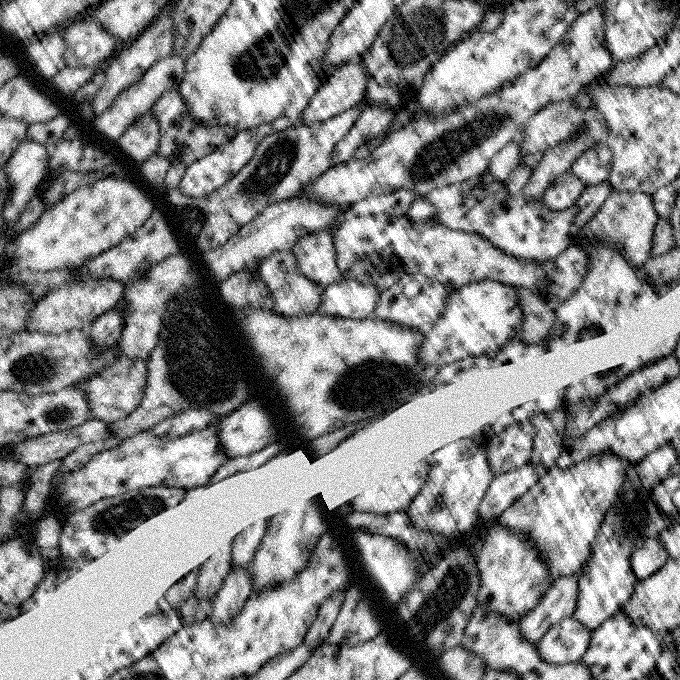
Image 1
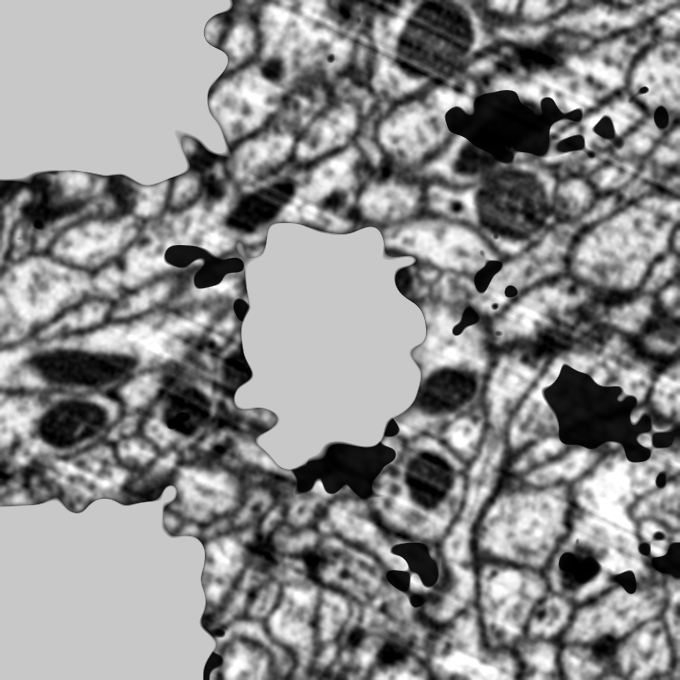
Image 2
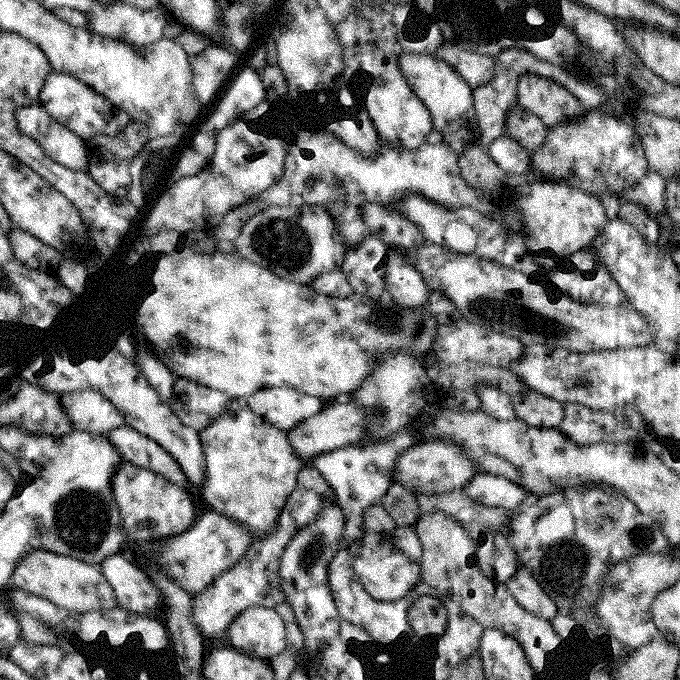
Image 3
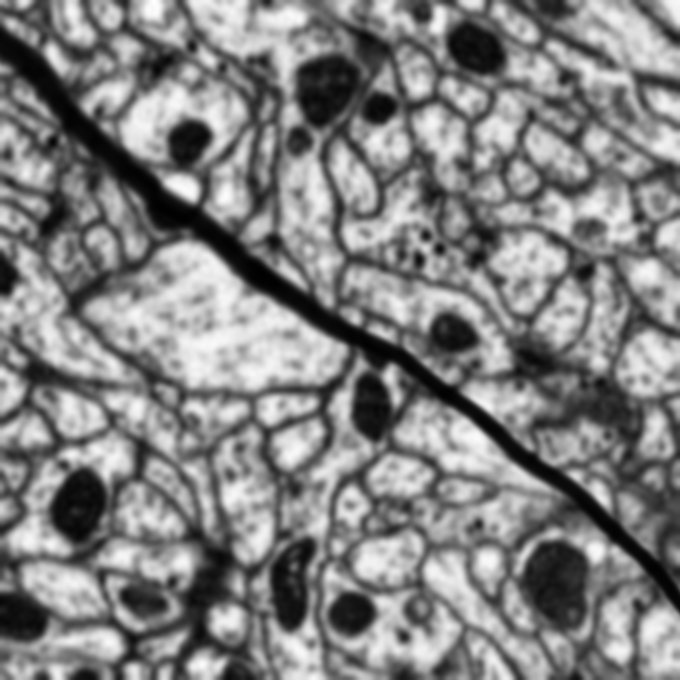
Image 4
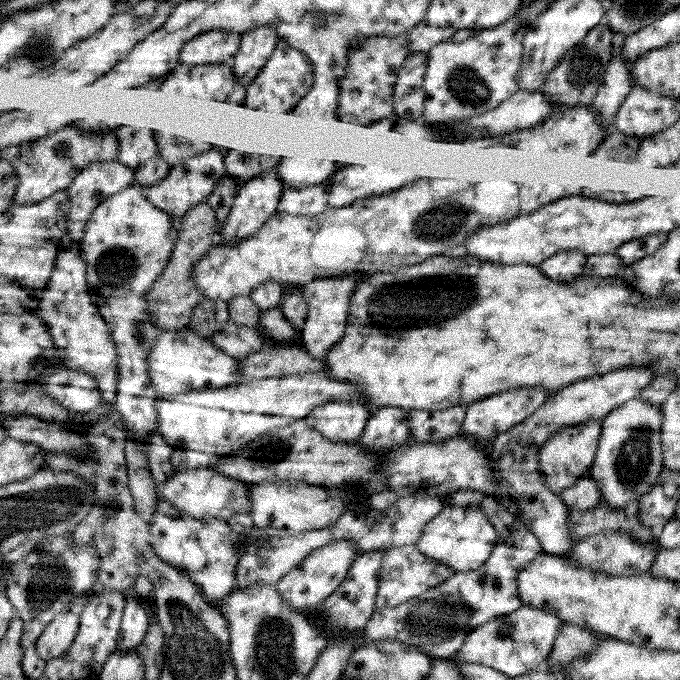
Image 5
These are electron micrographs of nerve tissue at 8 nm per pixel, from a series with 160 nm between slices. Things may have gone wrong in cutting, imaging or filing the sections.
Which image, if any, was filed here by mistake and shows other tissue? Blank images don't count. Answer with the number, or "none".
none

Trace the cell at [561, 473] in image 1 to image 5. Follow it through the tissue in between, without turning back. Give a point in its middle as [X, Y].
[459, 538]

